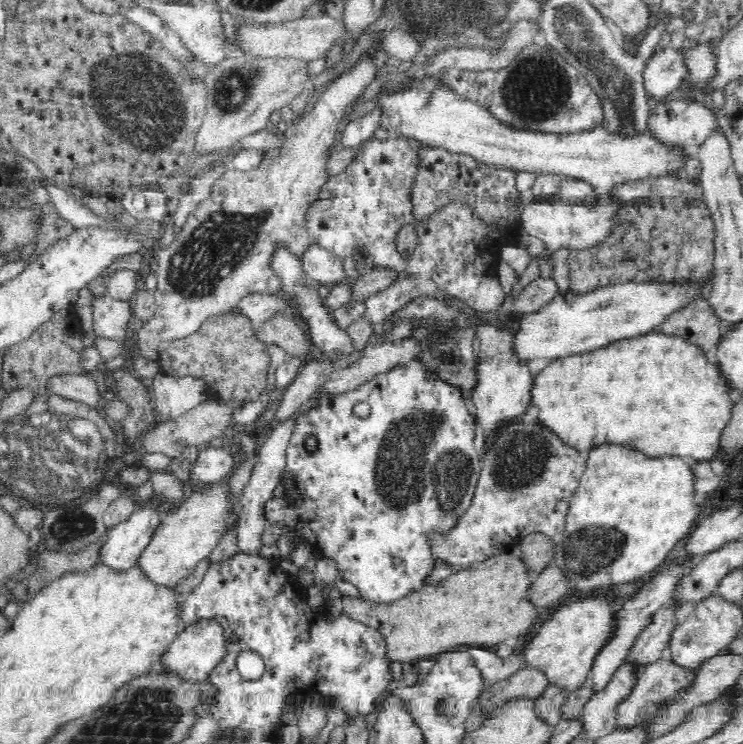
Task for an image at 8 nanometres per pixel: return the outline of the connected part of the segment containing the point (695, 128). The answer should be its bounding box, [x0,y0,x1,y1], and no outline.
[649,100,718,150]

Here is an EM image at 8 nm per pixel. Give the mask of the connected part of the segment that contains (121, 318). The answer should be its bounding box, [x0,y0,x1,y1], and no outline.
[92,295,134,340]

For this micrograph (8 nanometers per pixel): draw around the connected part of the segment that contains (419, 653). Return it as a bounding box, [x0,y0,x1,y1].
[343,550,541,662]

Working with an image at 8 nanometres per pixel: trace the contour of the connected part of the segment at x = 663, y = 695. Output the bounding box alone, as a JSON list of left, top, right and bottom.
[618,658,699,728]

